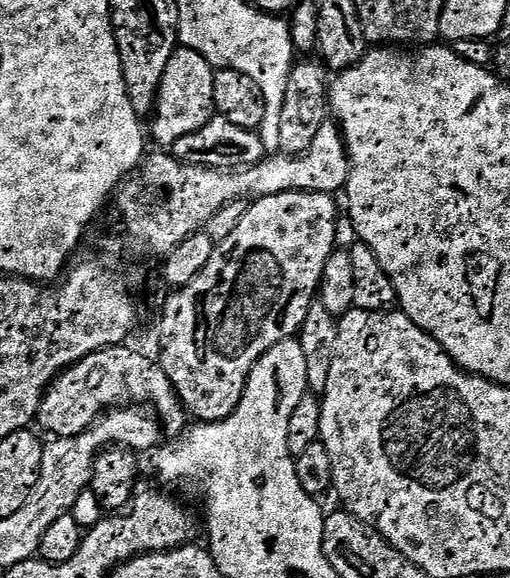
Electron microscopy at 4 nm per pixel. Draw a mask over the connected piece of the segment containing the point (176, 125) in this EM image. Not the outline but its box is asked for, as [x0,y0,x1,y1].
[150,47,216,147]

